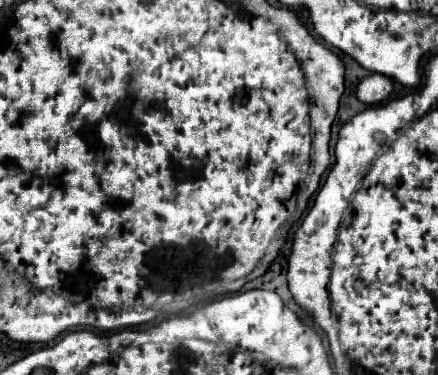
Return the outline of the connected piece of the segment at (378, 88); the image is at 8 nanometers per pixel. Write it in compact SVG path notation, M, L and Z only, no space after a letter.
M372 73L370 77L362 79L362 83L358 85L356 95L366 105L378 105L384 99L388 99L388 95L392 93L392 89L394 89L394 81L390 77Z

